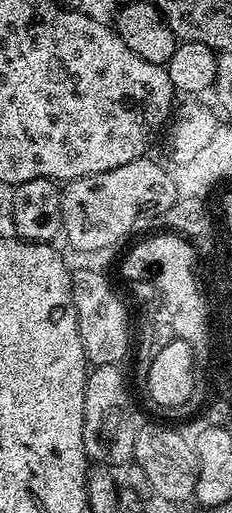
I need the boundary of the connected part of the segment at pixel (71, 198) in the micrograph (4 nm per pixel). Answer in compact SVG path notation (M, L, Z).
M149 156L137 157L132 163L124 163L124 167L116 167L112 171L93 173L87 177L77 177L75 181L65 182L62 189L62 233L64 241L82 253L98 253L101 249L110 249L121 243L125 237L133 238L141 234L154 220L165 218L166 213L178 200L178 192L168 179L165 168Z

